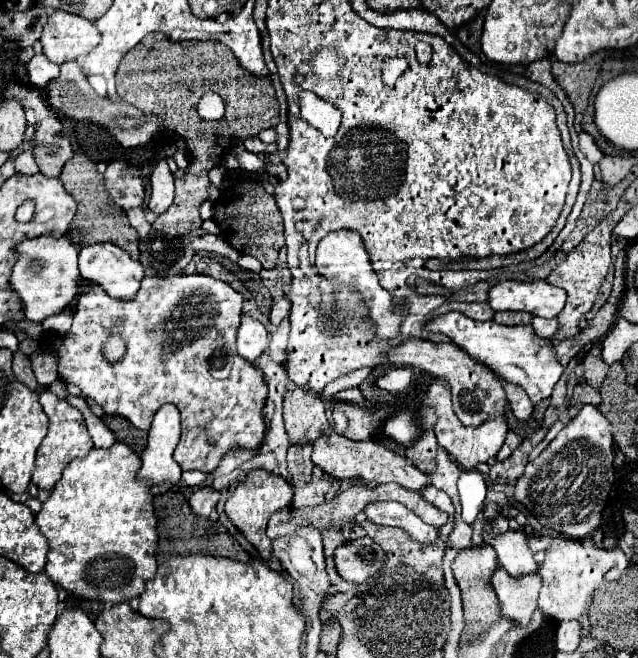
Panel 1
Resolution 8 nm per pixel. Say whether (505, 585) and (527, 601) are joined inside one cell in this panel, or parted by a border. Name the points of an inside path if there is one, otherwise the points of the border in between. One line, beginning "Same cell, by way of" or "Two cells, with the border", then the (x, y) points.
Same cell, by way of (516, 593)

